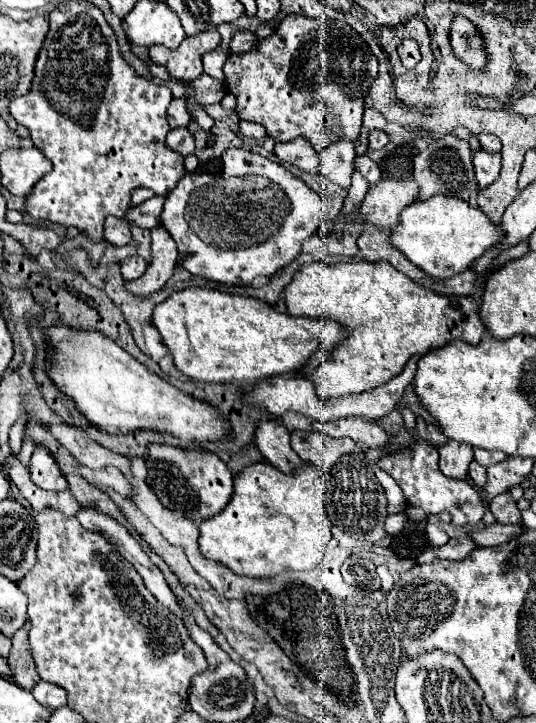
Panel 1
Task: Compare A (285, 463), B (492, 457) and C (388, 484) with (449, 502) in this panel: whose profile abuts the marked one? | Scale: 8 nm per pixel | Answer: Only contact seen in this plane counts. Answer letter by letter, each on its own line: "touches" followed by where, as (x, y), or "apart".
A: apart
B: apart
C: touches (395, 481)

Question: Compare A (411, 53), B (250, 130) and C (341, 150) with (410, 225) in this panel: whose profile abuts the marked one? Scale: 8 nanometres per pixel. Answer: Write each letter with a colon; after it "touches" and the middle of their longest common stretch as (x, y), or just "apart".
A: apart
B: apart
C: apart

